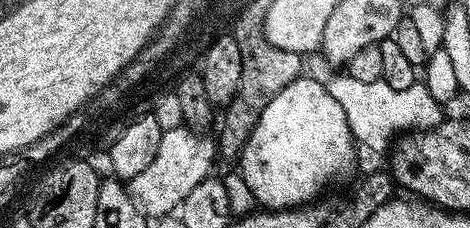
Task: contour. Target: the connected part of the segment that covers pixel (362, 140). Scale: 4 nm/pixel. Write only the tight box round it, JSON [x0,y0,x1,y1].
[311,54,444,152]

